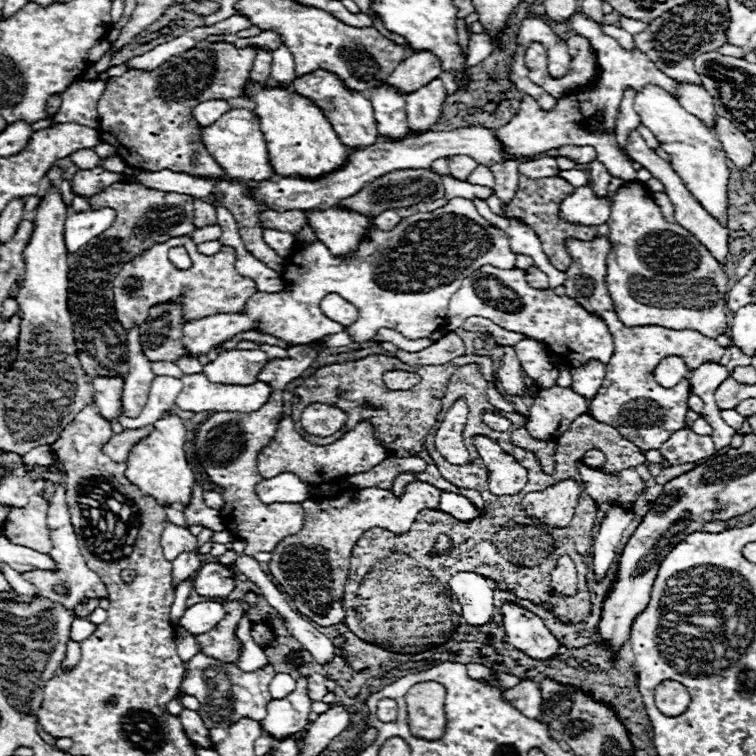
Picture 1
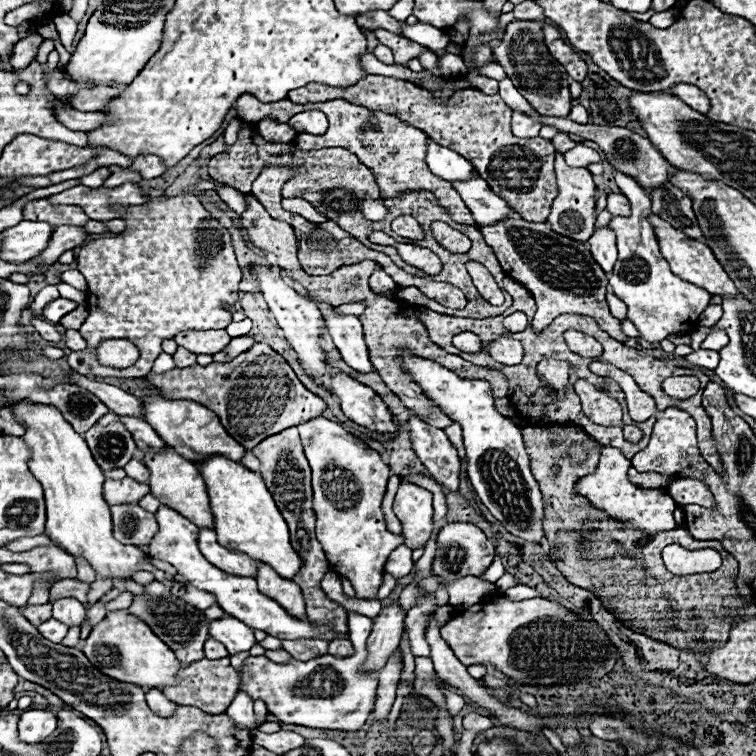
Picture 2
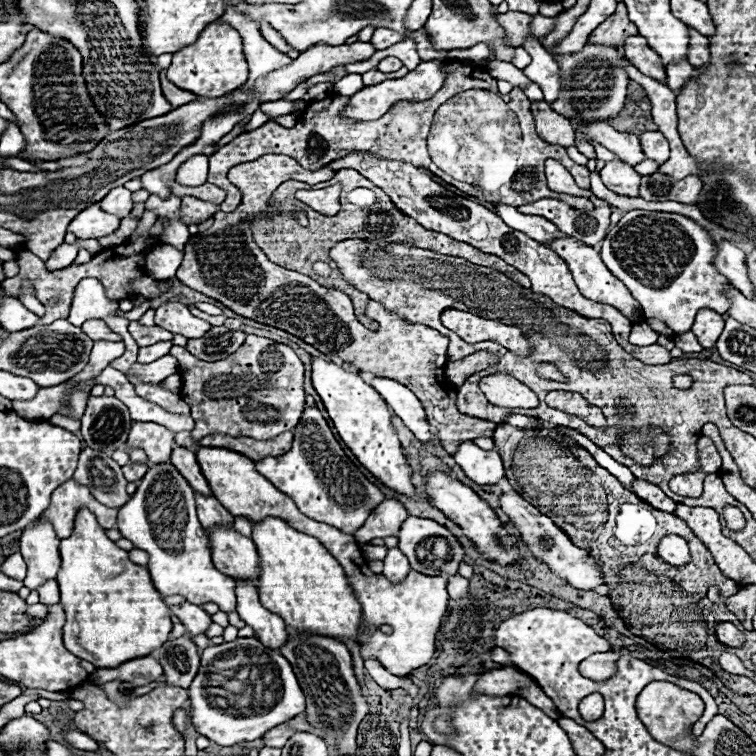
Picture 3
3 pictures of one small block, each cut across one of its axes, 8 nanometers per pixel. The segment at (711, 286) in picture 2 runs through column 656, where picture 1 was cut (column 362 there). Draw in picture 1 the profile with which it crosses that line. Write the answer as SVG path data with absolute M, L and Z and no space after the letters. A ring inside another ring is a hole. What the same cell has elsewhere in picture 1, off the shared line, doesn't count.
M342 208L306 212L306 216L310 228L316 232L318 240L330 248L332 256L356 252L370 222L366 216Z

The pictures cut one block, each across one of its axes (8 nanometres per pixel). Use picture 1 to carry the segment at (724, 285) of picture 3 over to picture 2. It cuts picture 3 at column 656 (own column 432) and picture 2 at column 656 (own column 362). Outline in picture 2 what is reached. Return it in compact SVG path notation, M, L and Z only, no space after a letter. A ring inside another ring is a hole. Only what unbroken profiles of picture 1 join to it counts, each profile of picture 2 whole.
M614 170L616 184L622 194L630 200L632 216L613 217L608 226L616 230L618 260L610 276L614 294L628 306L628 320L636 324L640 336L648 342L660 342L676 332L694 332L698 328L698 316L710 302L710 294L704 288L688 284L686 280L672 274L668 262L662 258L656 242L654 228L648 222L650 198L646 190L628 174Z

